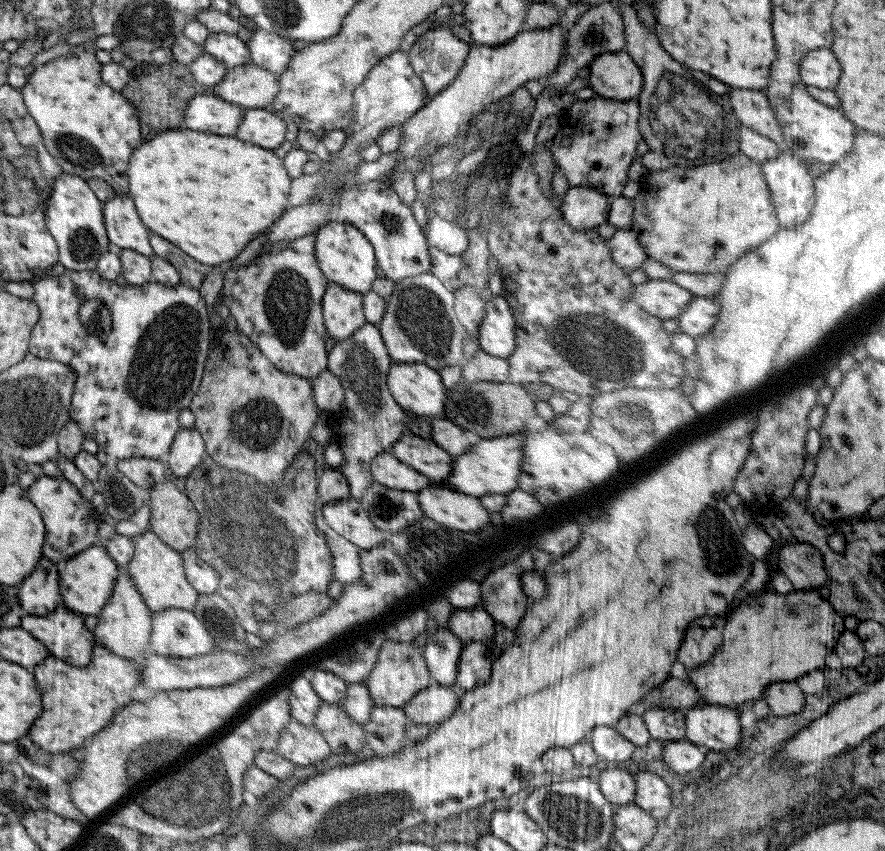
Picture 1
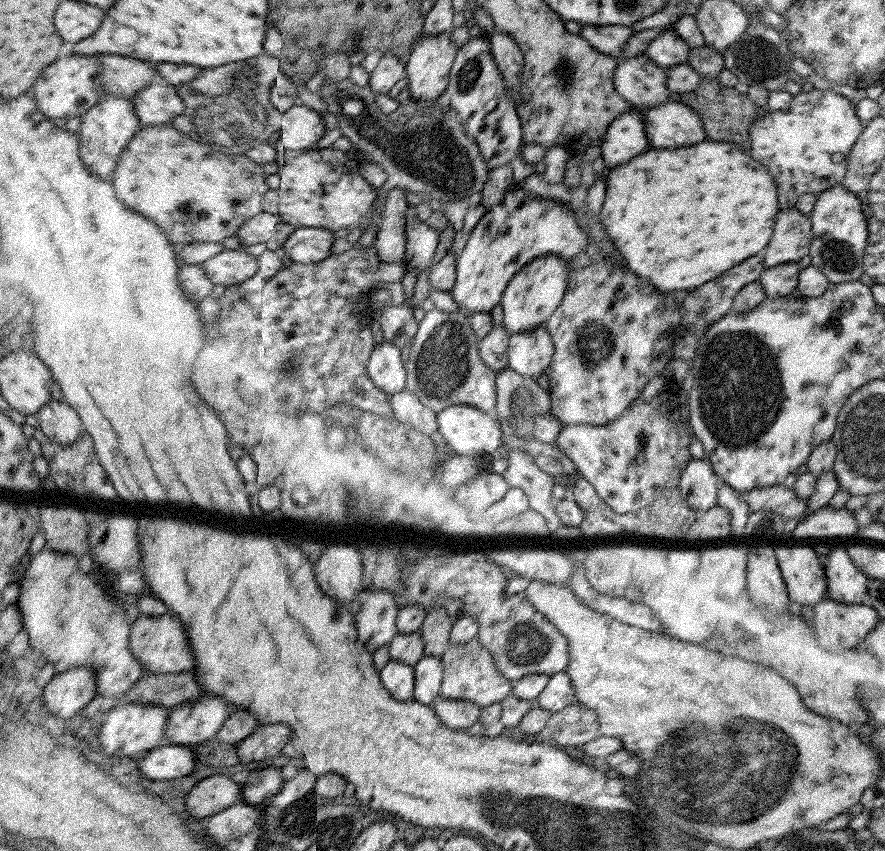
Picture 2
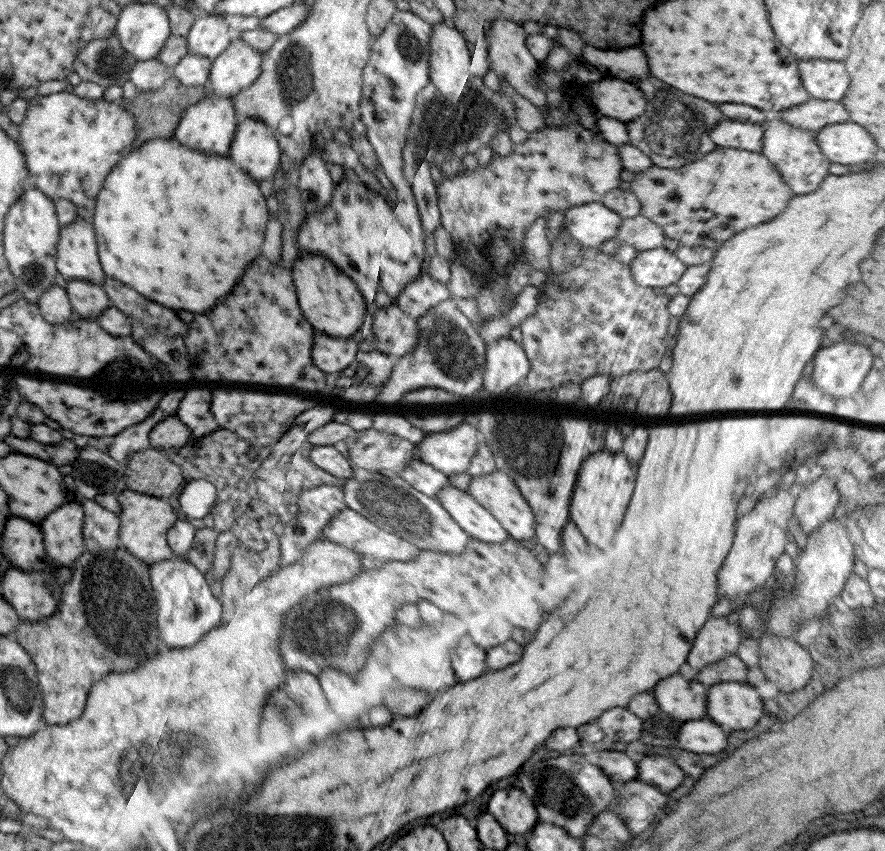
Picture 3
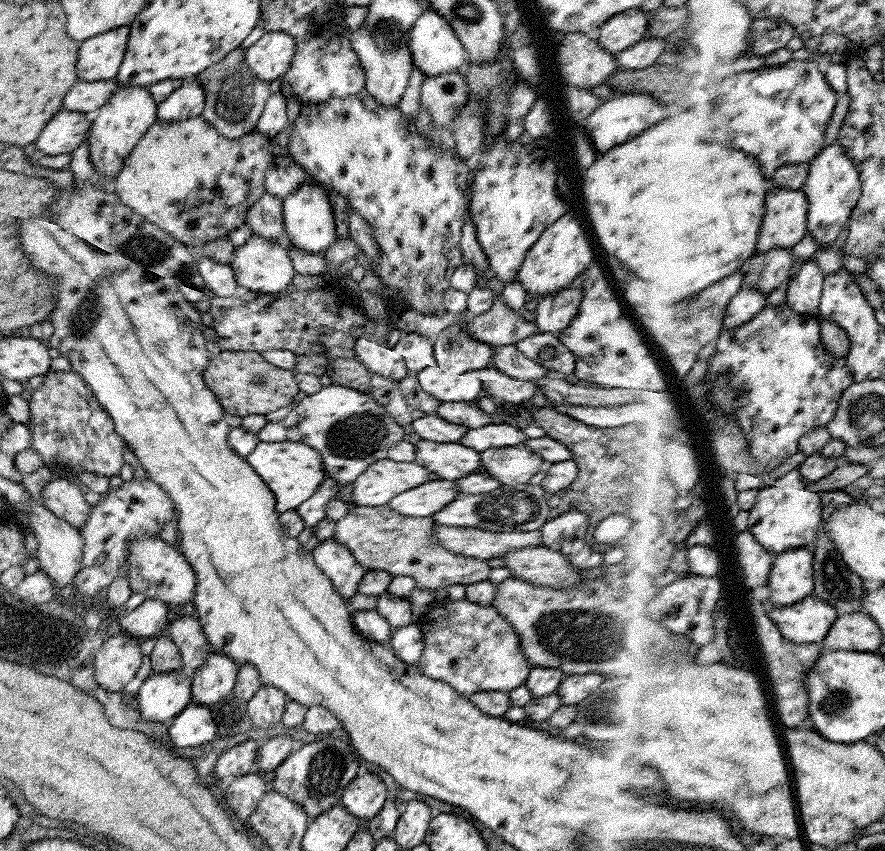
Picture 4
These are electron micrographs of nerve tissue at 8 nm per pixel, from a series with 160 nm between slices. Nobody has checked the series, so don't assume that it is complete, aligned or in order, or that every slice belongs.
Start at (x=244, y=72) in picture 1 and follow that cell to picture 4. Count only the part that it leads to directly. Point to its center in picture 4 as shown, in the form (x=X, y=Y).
(x=580, y=64)

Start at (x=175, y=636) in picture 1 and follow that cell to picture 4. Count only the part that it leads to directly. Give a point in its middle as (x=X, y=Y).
(x=686, y=604)

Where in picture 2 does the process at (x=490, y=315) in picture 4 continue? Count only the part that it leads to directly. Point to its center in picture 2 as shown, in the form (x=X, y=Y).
(x=493, y=350)

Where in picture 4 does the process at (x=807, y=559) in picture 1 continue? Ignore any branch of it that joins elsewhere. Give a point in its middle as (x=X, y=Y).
(x=66, y=502)

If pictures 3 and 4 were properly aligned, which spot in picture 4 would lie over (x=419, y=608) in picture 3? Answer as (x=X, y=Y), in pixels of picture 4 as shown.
(x=461, y=593)

